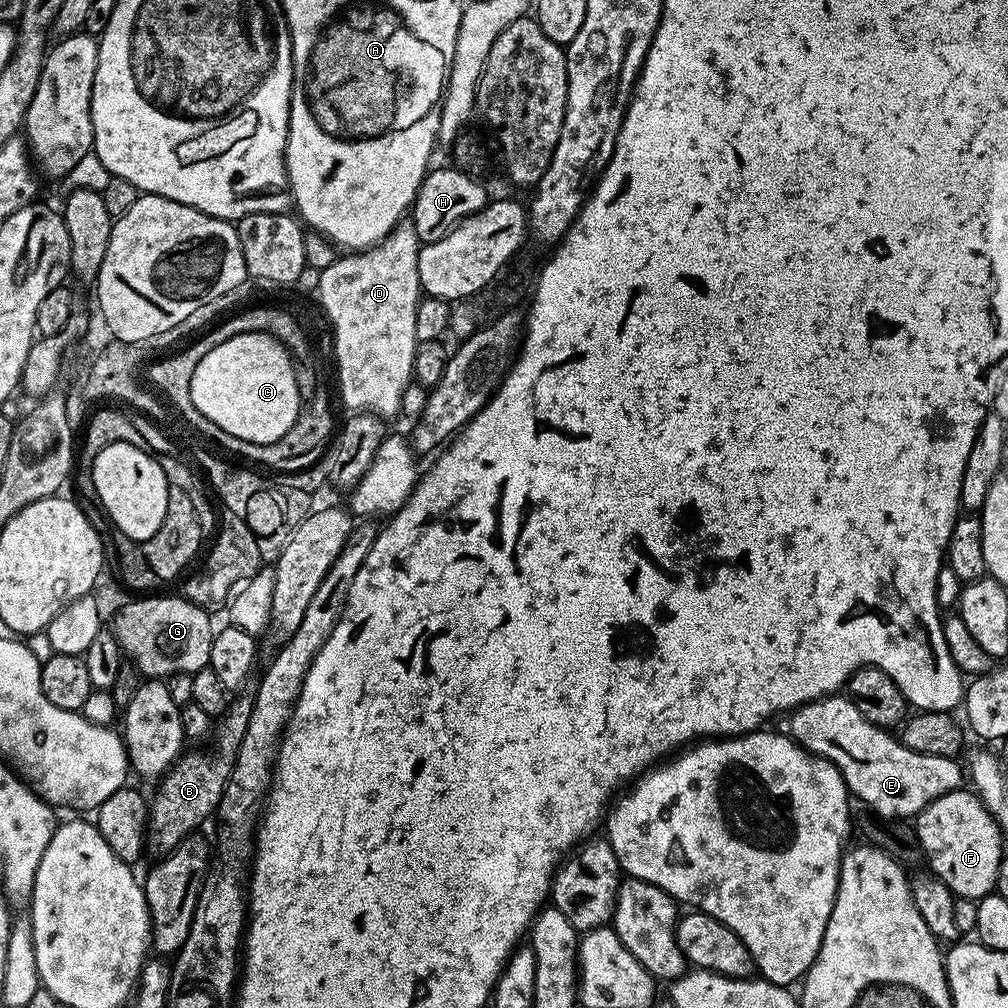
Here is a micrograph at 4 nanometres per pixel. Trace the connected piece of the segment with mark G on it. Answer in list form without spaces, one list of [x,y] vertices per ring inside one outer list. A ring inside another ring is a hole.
[[[148,594],[132,601],[116,616],[114,631],[121,653],[130,659],[144,678],[167,678],[179,672],[193,673],[208,667],[214,635],[212,620],[205,609],[184,599],[183,595]]]

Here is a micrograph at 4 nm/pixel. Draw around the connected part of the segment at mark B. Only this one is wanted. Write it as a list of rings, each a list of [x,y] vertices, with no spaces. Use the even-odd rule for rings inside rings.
[[[244,690],[239,693],[240,696],[229,703],[226,711],[219,717],[218,723],[214,728],[214,745],[217,752],[204,752],[208,750],[188,750],[177,759],[176,763],[164,773],[160,784],[156,788],[156,797],[151,797],[148,805],[148,834],[146,837],[146,848],[149,853],[157,852],[157,857],[163,858],[176,851],[183,840],[197,831],[196,827],[203,822],[207,816],[211,817],[218,805],[222,794],[226,790],[226,782],[232,773],[232,767],[238,754],[238,746],[242,746],[242,737],[246,734],[246,726],[250,723],[250,714],[254,706],[255,691]]]

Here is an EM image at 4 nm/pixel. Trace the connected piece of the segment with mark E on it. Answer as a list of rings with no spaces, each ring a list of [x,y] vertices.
[[[833,694],[831,696],[824,696],[821,700],[811,700],[809,704],[803,704],[800,708],[793,708],[791,712],[787,713],[787,715],[779,721],[779,723],[780,722],[781,724],[778,725],[778,728],[783,735],[789,736],[794,743],[799,744],[800,747],[805,748],[806,751],[812,753],[812,755],[821,756],[822,759],[829,760],[829,762],[831,762],[832,765],[834,765],[834,767],[842,774],[842,778],[846,782],[849,793],[851,793],[855,799],[857,796],[862,803],[869,804],[869,806],[872,807],[869,809],[871,809],[875,815],[883,819],[904,822],[909,818],[915,818],[919,816],[922,810],[926,810],[926,806],[930,806],[930,802],[934,802],[942,794],[958,792],[965,787],[966,772],[959,759],[950,756],[935,756],[934,754],[918,754],[914,750],[910,750],[906,747],[906,745],[901,744],[899,739],[897,739],[891,731],[874,726],[869,720],[862,718],[862,714],[858,714],[858,706],[854,706],[847,695]]]

